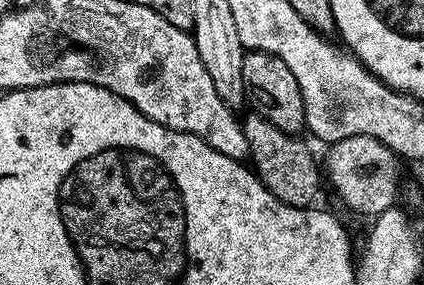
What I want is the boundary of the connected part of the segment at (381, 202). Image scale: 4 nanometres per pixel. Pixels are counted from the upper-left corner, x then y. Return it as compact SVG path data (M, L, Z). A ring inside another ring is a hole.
M355 135L331 144L327 151L328 156L322 159L327 186L328 183L332 186L333 193L350 210L357 211L360 215L368 215L367 217L375 217L386 209L397 206L398 194L402 189L402 163L389 147L382 145L382 141L369 135Z

